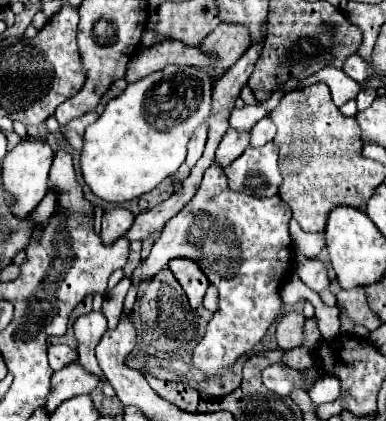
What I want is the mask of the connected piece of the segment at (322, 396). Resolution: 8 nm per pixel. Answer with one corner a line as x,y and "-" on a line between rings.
320,376
316,384
310,388
310,398
314,404
324,404
324,402
334,402
340,394
340,382
334,376

